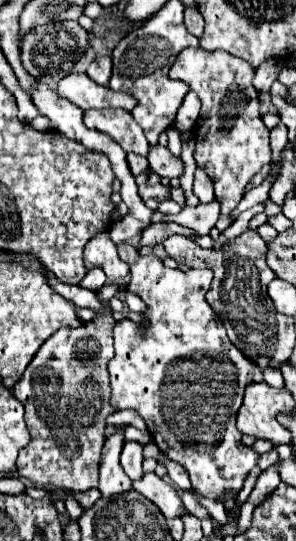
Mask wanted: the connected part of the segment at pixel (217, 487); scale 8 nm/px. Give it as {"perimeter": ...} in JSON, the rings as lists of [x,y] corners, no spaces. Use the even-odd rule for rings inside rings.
{"perimeter":[[[120,242],[120,244],[118,244],[118,254],[120,254],[120,258],[130,266],[130,276],[132,276],[132,278],[130,278],[130,282],[128,282],[128,290],[136,292],[136,294],[148,304],[148,312],[146,312],[144,316],[150,320],[150,326],[140,326],[140,324],[136,324],[136,322],[128,320],[128,318],[118,320],[118,324],[114,326],[114,350],[116,350],[116,354],[114,354],[114,358],[108,362],[110,386],[112,386],[110,404],[112,404],[112,408],[116,408],[116,410],[126,410],[126,408],[128,408],[128,410],[136,410],[136,412],[144,418],[144,422],[146,422],[146,426],[148,426],[148,430],[150,430],[154,442],[158,444],[158,448],[160,448],[170,460],[182,464],[182,466],[188,470],[192,486],[194,486],[200,494],[204,494],[204,496],[208,496],[208,498],[214,498],[214,500],[222,500],[222,498],[226,496],[226,498],[222,500],[222,504],[226,506],[226,510],[230,510],[230,508],[234,506],[234,494],[238,494],[238,492],[242,490],[242,484],[244,484],[248,472],[256,466],[256,462],[258,462],[258,458],[260,458],[260,454],[254,452],[252,446],[242,444],[242,434],[240,434],[240,430],[236,428],[236,412],[238,412],[238,408],[240,408],[240,404],[242,404],[242,396],[244,396],[246,384],[250,384],[252,380],[262,380],[262,368],[260,368],[254,360],[250,360],[248,356],[244,356],[244,354],[230,342],[230,338],[226,336],[226,330],[224,330],[224,326],[222,326],[222,320],[216,316],[216,312],[212,310],[212,306],[206,302],[206,292],[208,292],[210,282],[212,282],[212,270],[188,270],[188,272],[182,272],[182,270],[179,269],[166,268],[166,266],[162,264],[162,260],[156,258],[154,254],[140,254],[136,248],[132,248],[132,246],[126,244],[126,242]],[[138,328],[144,328],[144,330],[146,330],[146,334],[144,334],[142,340],[140,340],[140,336],[138,336]]]}

